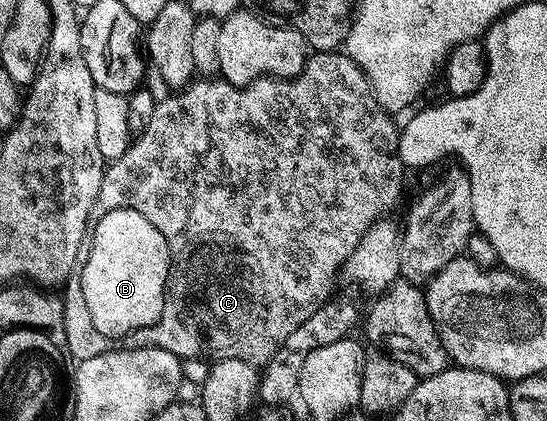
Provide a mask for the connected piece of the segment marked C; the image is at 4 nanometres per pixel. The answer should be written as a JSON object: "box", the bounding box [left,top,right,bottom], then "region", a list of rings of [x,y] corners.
{"box":[94,51,405,367],"region":[[[332,51],[329,53],[312,52],[308,56],[307,62],[303,64],[302,73],[298,73],[295,77],[258,77],[256,81],[251,81],[248,85],[234,85],[222,79],[195,79],[183,86],[182,89],[172,92],[172,97],[167,97],[158,102],[153,111],[153,119],[149,119],[149,127],[145,127],[143,133],[138,134],[132,140],[131,146],[125,151],[125,155],[121,155],[121,159],[110,162],[104,168],[103,178],[101,179],[101,191],[97,191],[97,199],[95,200],[94,216],[101,218],[118,208],[132,208],[133,211],[139,211],[141,215],[145,215],[157,230],[164,235],[166,243],[168,243],[169,255],[171,256],[171,266],[168,268],[167,290],[164,299],[164,311],[155,325],[145,326],[144,329],[134,330],[132,333],[126,334],[121,339],[122,348],[125,349],[148,349],[149,347],[157,347],[169,351],[173,355],[177,355],[180,359],[189,357],[201,357],[210,359],[212,362],[224,361],[225,359],[241,359],[245,363],[256,367],[266,366],[267,362],[273,359],[273,355],[277,355],[277,351],[285,343],[285,339],[289,339],[289,335],[293,335],[293,331],[297,331],[297,327],[301,327],[301,323],[305,323],[305,319],[309,319],[309,315],[313,315],[313,311],[317,311],[321,306],[326,305],[332,300],[335,289],[335,276],[339,273],[339,268],[346,266],[350,258],[354,255],[355,249],[359,248],[361,240],[376,228],[375,221],[382,219],[386,213],[391,213],[399,205],[399,200],[403,197],[403,172],[405,166],[403,160],[399,158],[399,134],[400,130],[395,129],[392,114],[386,113],[384,109],[377,103],[377,99],[371,90],[371,84],[366,75],[361,71],[361,67],[357,67],[357,63],[353,63],[353,59],[347,56],[343,51]]]}

